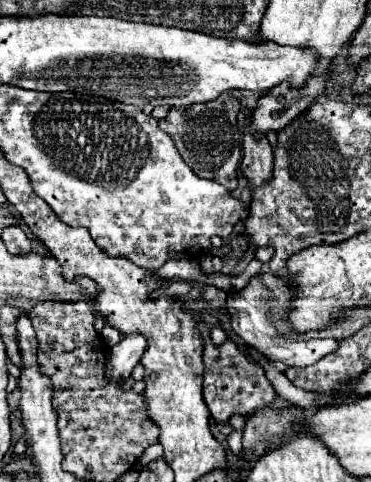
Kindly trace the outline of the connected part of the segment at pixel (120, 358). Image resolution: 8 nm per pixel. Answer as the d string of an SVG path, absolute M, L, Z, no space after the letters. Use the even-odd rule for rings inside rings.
M124 335L122 341L114 347L110 347L108 359L106 359L106 375L110 381L126 381L132 373L132 369L138 365L142 353L146 351L148 339L144 335Z

